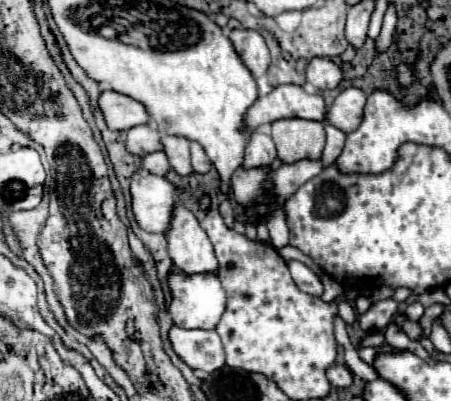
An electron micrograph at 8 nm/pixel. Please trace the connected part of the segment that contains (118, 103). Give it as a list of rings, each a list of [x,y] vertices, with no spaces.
[[[103,91],[99,97],[99,107],[105,115],[109,129],[113,131],[127,131],[131,127],[151,121],[151,115],[143,103],[117,91]]]

